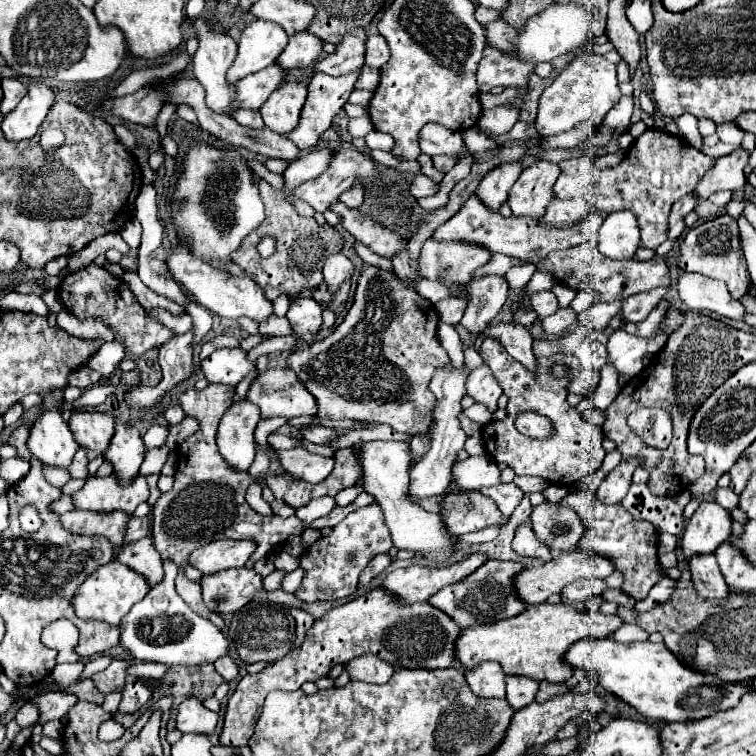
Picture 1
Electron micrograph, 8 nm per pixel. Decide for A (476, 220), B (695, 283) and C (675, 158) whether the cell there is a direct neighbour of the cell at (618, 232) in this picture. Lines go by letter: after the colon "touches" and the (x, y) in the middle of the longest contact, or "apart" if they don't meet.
A: touches (598, 228)
B: apart
C: touches (634, 217)

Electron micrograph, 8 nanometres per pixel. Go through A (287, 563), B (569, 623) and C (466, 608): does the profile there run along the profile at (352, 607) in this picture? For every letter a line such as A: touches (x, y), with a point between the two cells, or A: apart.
A: apart
B: touches (455, 646)
C: touches (444, 613)

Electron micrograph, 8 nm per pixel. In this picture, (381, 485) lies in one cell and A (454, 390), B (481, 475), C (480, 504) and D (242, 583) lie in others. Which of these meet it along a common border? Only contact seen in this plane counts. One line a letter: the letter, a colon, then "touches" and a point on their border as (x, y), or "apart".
A: touches (409, 485)
B: apart
C: touches (445, 526)
D: apart

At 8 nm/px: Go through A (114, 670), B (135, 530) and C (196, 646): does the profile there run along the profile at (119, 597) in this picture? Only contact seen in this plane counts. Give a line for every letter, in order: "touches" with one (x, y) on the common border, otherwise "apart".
A: apart
B: apart
C: touches (132, 606)

